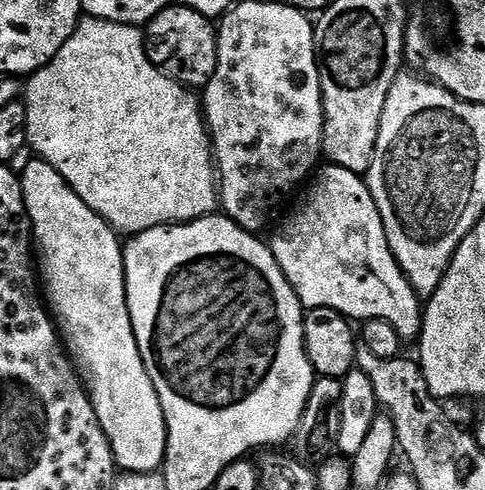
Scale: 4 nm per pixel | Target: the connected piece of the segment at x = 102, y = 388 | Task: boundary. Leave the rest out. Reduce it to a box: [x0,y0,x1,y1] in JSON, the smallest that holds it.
[20,157,166,471]

